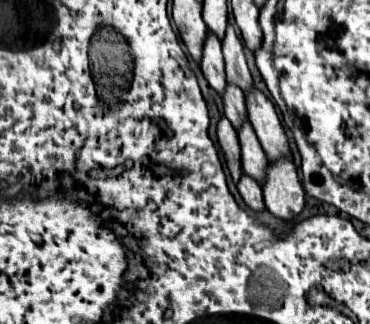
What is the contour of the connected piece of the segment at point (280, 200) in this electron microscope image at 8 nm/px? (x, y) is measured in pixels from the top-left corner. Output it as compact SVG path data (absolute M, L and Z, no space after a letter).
M281 158L279 162L269 164L267 180L263 184L263 194L265 194L265 206L275 218L293 220L295 216L299 216L303 212L303 208L305 208L305 192L303 192L303 186L301 186L299 178L297 178L297 172L295 172L295 166L293 166L291 158Z

